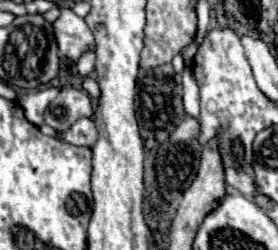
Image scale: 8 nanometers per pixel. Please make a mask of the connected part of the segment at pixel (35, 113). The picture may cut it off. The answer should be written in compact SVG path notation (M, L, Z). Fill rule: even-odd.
M49 86L49 88L43 88L43 90L31 90L31 92L23 92L17 102L21 104L25 118L31 124L41 126L43 124L43 110L55 98L57 92L59 92L59 88L55 88L55 86Z

